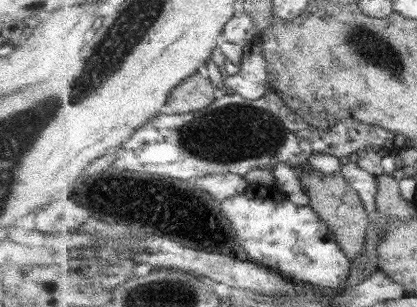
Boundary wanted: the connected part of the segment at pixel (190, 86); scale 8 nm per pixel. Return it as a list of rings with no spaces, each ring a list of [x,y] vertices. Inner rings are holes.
[[[194,75],[188,77],[180,89],[174,89],[174,93],[170,95],[168,105],[172,107],[174,113],[192,113],[194,111],[202,111],[208,105],[213,105],[218,95],[219,89],[212,85],[210,79],[202,77],[202,75]]]

